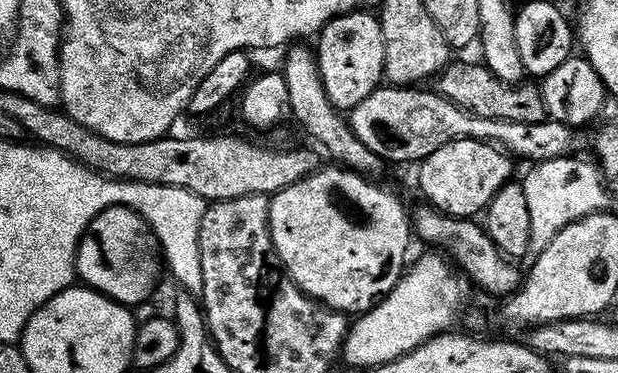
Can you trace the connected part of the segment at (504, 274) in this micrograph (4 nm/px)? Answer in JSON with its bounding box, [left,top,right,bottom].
[412,204,520,296]

